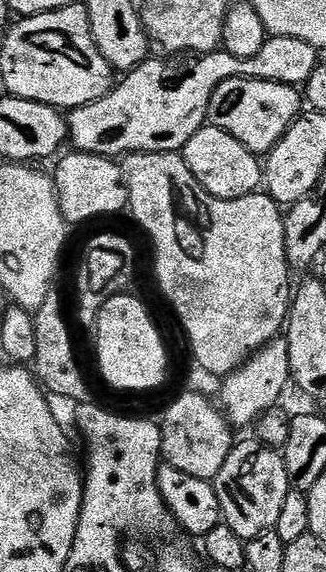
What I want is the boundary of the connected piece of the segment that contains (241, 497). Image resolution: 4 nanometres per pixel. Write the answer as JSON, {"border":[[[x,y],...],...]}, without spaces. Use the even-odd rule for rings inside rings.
{"border":[[[255,438],[244,440],[241,444],[239,441],[233,447],[222,466],[222,470],[218,470],[214,483],[218,494],[218,502],[222,506],[223,523],[228,524],[230,530],[234,530],[234,534],[238,534],[238,538],[242,538],[245,542],[253,540],[258,534],[275,529],[278,514],[282,510],[282,505],[286,502],[286,494],[290,491],[283,455],[277,449],[268,448]]]}

